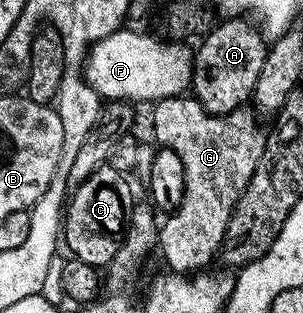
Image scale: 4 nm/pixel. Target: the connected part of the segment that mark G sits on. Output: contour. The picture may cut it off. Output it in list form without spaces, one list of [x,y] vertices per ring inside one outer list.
[[[176,96],[161,98],[154,103],[151,114],[151,130],[159,141],[160,147],[177,152],[181,156],[181,164],[185,168],[185,192],[179,207],[162,219],[159,227],[158,249],[163,249],[163,258],[170,269],[177,274],[194,275],[202,271],[223,249],[223,239],[227,236],[227,225],[231,219],[233,208],[245,192],[253,172],[257,168],[257,160],[261,160],[261,152],[268,142],[268,135],[263,135],[259,122],[255,119],[256,111],[251,108],[240,108],[231,114],[210,114],[194,96]]]

